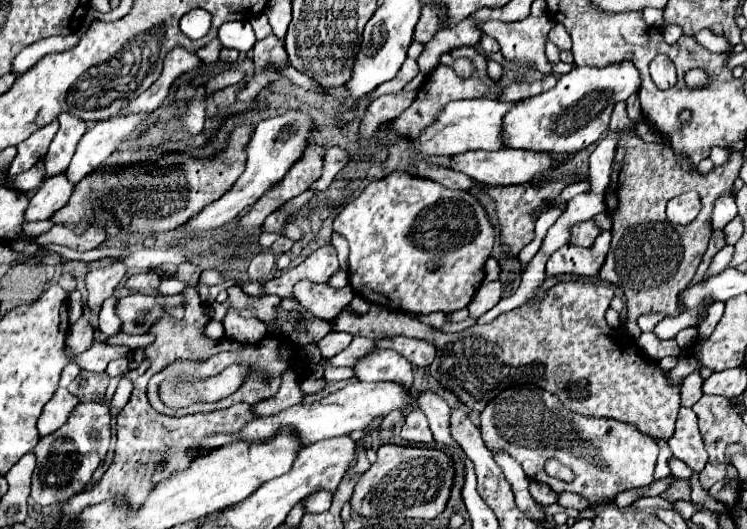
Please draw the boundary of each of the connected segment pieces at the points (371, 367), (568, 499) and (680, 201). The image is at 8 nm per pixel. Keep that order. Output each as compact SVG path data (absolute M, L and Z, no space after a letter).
M375 350L361 358L355 366L359 380L367 382L397 382L413 392L413 366L395 350Z
M569 492L559 494L557 504L559 504L559 506L563 506L563 508L575 508L575 510L579 510L579 512L587 508L587 504L583 504L583 500L579 500L575 494L569 494Z
M683 192L669 200L667 204L667 220L673 224L689 224L701 210L701 200L697 192Z

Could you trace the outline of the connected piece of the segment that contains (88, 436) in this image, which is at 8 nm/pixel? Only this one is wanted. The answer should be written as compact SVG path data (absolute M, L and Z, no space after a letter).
M79 402L61 428L43 436L37 442L33 450L37 458L37 466L33 470L33 482L31 482L33 502L41 506L49 506L55 502L69 500L71 496L87 488L93 472L97 470L99 462L107 454L111 442L109 422L111 422L109 406L101 402Z

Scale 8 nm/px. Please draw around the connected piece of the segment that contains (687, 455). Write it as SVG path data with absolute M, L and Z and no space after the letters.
M681 408L677 416L675 434L669 440L673 456L683 460L693 472L701 472L707 464L703 438L697 428L697 416L691 408Z

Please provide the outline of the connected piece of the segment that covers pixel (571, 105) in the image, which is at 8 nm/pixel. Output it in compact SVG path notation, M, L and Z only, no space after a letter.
M631 62L611 64L607 68L593 68L593 66L573 68L569 74L563 74L559 78L555 88L521 100L503 116L503 144L505 148L513 150L575 154L579 152L579 142L591 142L591 126L609 126L611 108L615 106L615 102L627 100L637 90L639 90L639 72Z

